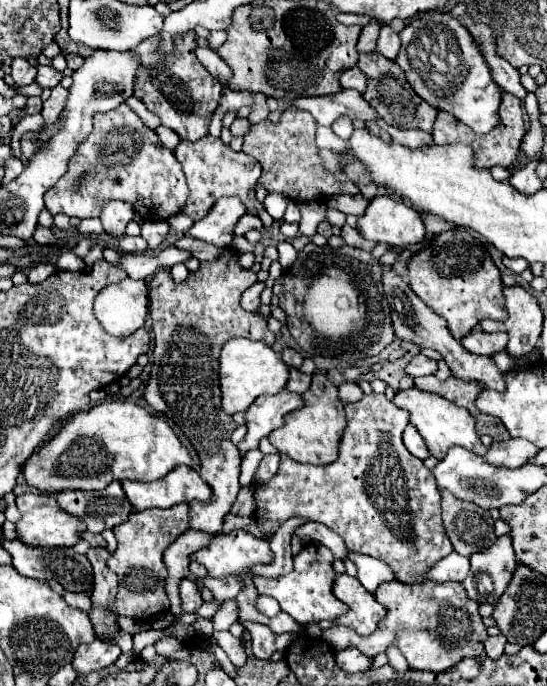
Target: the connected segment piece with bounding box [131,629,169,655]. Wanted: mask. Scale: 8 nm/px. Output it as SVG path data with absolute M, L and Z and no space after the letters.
M141 631L137 635L133 635L133 653L139 655L139 651L145 647L145 645L153 645L157 639L161 637L169 637L169 633L163 633L163 631Z

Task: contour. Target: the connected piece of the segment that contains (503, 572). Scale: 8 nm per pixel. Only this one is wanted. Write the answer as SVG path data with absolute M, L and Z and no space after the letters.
M499 537L487 551L471 555L471 571L463 581L467 595L477 603L495 605L509 585L517 557L509 537Z

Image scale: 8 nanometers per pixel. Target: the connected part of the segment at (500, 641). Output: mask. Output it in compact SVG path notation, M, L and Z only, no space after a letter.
M497 635L497 637L489 637L485 641L485 653L487 657L491 659L499 659L503 655L503 647L505 647L507 639L503 639L503 635Z

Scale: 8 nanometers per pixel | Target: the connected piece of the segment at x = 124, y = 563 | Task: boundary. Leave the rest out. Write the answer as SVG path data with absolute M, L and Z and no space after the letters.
M187 503L173 505L169 509L145 509L133 511L129 521L121 523L113 529L117 537L117 551L109 559L107 567L117 573L119 589L117 597L111 603L113 611L125 617L133 617L137 621L147 621L159 613L169 611L169 599L165 595L165 579L167 567L163 563L163 551L187 529Z

